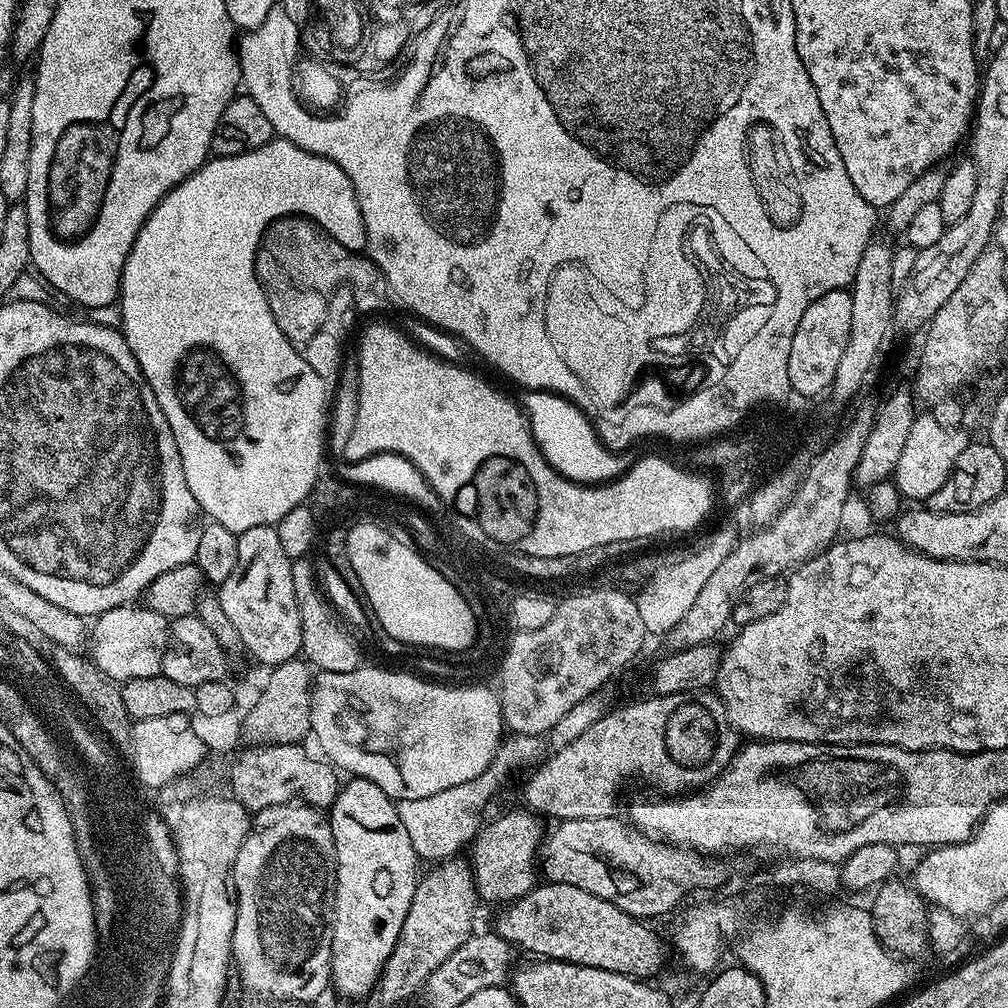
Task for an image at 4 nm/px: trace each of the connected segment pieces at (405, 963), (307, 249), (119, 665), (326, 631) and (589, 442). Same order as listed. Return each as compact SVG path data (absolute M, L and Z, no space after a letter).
M451 858L439 861L428 873L421 875L416 881L414 898L410 902L410 911L406 913L406 922L402 922L402 930L398 934L398 942L384 964L380 975L380 983L374 992L384 1004L396 1004L407 996L421 991L425 981L462 942L473 935L472 911L478 905L476 895L476 879L467 859Z
M283 216L272 221L265 230L256 251L256 275L267 294L267 304L270 306L274 320L279 329L286 334L289 341L297 346L305 345L326 319L329 301L332 300L332 289L338 286L348 286L352 290L353 302L359 313L374 312L385 306L390 300L388 283L385 276L372 260L365 255L352 253L319 224L309 217Z
M122 604L95 617L90 628L90 659L109 680L123 682L134 678L150 678L161 675L160 659L164 653L164 642L168 639L169 621L147 606L136 608Z
M308 558L292 561L294 598L298 602L298 614L302 626L300 651L303 659L307 660L313 669L320 672L346 674L350 670L361 667L360 648L344 633L345 625L338 619L337 613L326 599L321 585L318 583L317 569L316 572L312 569L310 561L311 559Z
M530 390L524 400L522 408L532 425L532 436L543 452L543 456L568 480L583 484L604 484L628 472L638 459L635 449L625 449L623 452L611 452L601 443L593 423L575 404L562 396L552 392Z

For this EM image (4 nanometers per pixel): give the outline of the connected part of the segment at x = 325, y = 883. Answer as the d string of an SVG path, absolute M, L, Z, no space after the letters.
M293 802L290 804L271 804L269 808L255 813L255 827L249 831L242 842L242 850L238 850L238 858L232 867L232 886L236 898L236 921L232 931L232 959L234 968L240 971L244 984L256 996L264 1000L297 1000L300 1004L308 1004L316 1000L324 991L329 991L332 979L332 923L336 909L336 847L332 833L332 821L321 809L311 804Z

